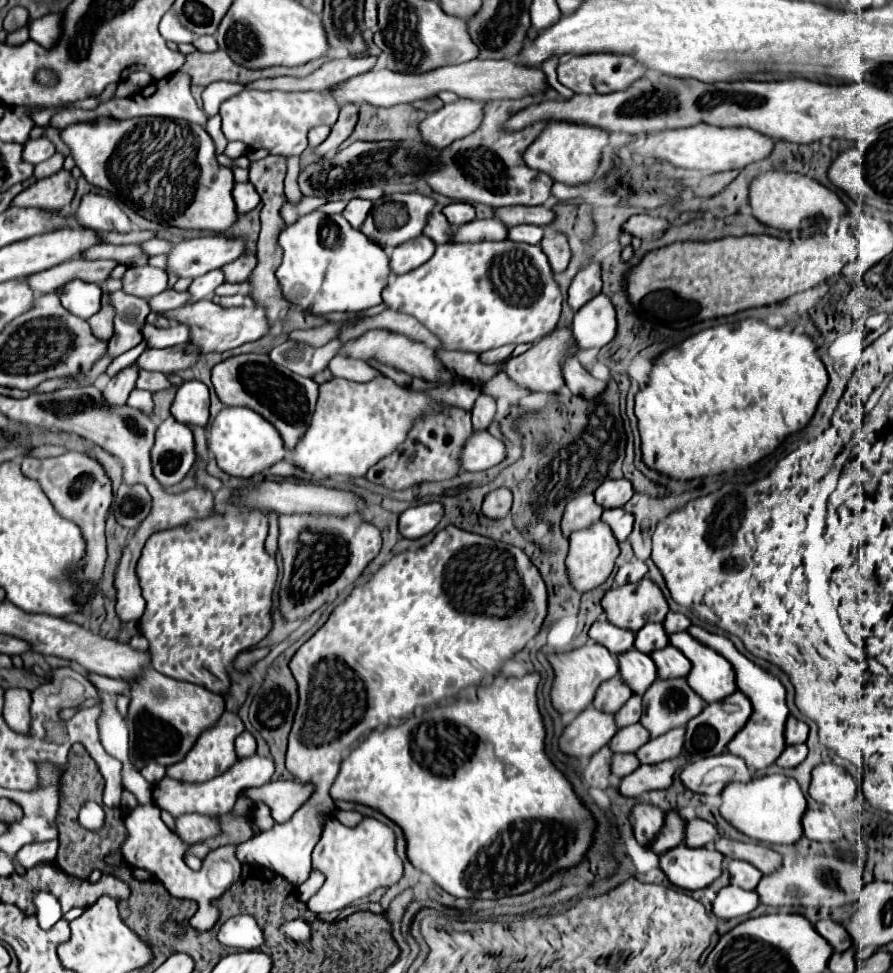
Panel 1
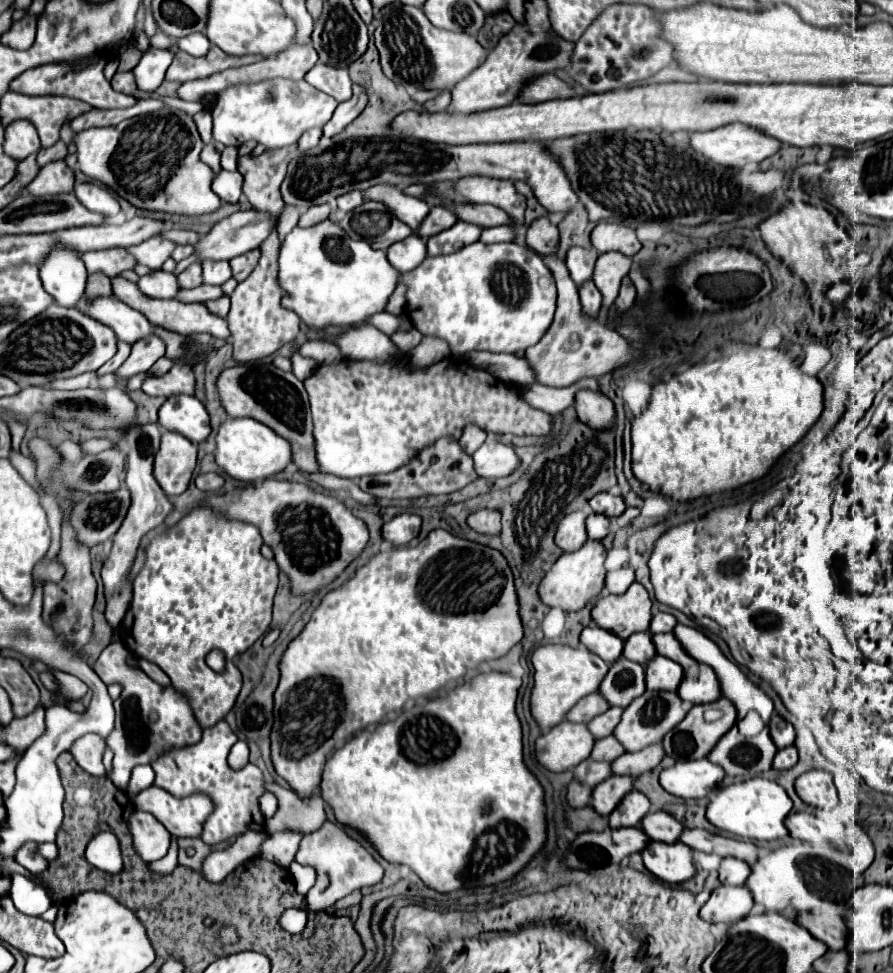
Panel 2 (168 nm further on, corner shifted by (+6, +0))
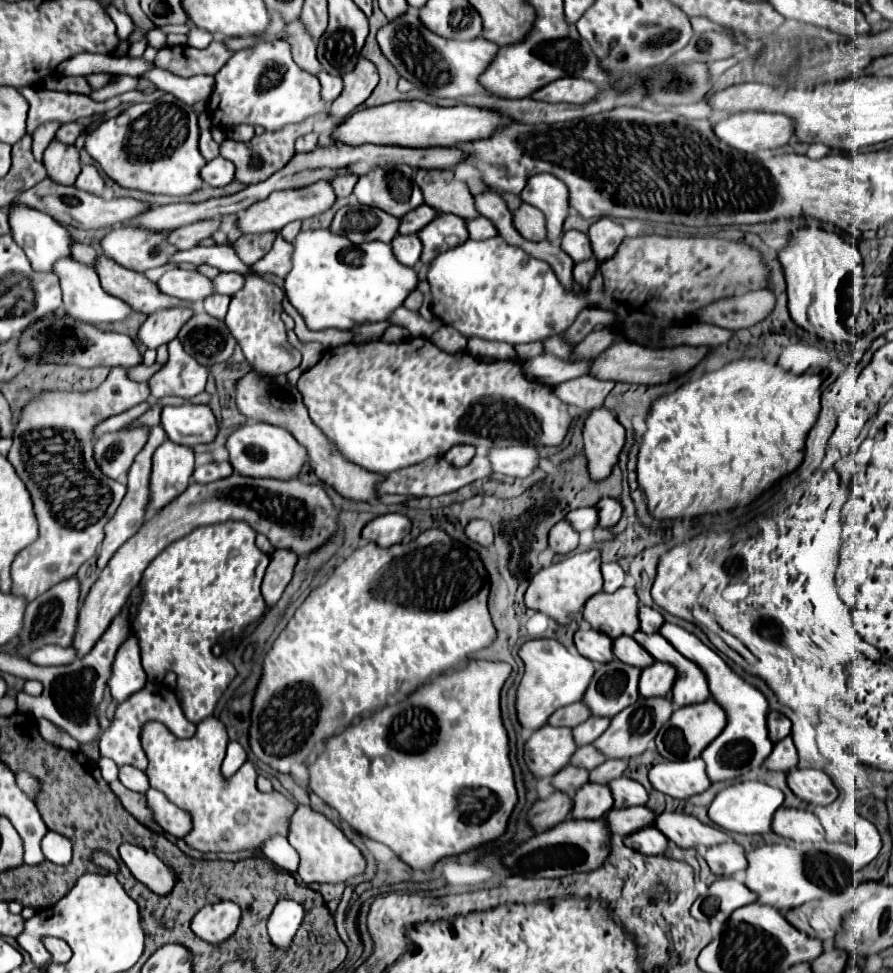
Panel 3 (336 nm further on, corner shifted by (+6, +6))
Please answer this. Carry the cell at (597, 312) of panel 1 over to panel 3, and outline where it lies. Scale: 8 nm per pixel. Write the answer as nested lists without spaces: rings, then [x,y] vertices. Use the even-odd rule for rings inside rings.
[[[590,258],[588,262],[576,262],[574,264],[574,282],[580,286],[580,288],[586,288],[590,278],[594,276],[598,268],[598,260],[596,258]]]

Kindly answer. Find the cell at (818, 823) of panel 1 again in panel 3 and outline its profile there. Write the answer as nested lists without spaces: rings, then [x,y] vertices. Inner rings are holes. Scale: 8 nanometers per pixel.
[[[784,806],[776,810],[772,818],[772,830],[778,836],[790,838],[794,842],[814,842],[816,838],[818,840],[824,838],[824,828],[812,812]]]

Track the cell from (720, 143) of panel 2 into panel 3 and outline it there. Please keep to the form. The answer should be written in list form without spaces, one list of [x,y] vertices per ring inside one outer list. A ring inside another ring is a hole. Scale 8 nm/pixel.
[[[740,112],[714,124],[714,132],[740,152],[758,152],[786,146],[794,136],[794,122],[786,114]]]

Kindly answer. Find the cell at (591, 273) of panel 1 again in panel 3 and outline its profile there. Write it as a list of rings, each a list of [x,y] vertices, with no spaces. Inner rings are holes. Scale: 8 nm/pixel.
[[[566,230],[562,234],[562,250],[574,260],[574,262],[582,262],[592,258],[592,248],[590,248],[590,240],[584,232],[578,230]]]

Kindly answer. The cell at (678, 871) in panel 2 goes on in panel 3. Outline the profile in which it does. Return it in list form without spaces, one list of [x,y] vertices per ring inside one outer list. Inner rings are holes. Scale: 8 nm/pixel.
[[[648,826],[636,834],[628,834],[628,838],[624,838],[624,844],[640,854],[646,854],[646,856],[654,856],[654,854],[662,854],[666,844],[668,844],[668,838],[656,830],[654,826]]]

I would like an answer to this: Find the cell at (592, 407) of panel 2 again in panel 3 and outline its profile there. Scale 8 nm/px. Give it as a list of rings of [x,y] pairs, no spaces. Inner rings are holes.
[[[592,410],[584,424],[584,454],[594,482],[600,482],[600,478],[608,478],[612,474],[624,442],[626,432],[622,424],[608,410]]]

